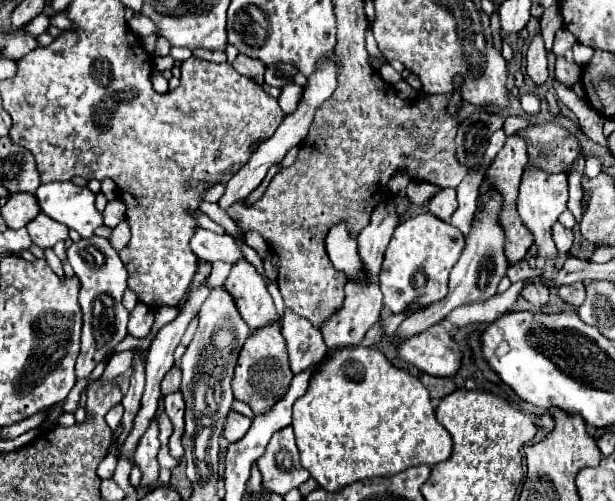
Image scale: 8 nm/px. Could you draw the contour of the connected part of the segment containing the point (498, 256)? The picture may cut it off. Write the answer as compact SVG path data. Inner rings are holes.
M487 188L487 192L481 194L479 206L473 214L471 230L467 234L463 254L461 254L459 262L455 264L455 268L451 270L449 294L443 300L429 304L421 314L415 314L415 316L409 316L407 320L403 320L393 336L393 342L415 336L433 324L441 324L447 318L447 314L451 310L455 310L457 306L465 306L471 302L485 302L487 298L497 294L497 286L509 268L509 260L505 256L505 230L499 222L501 210L503 210L503 196L495 188Z

